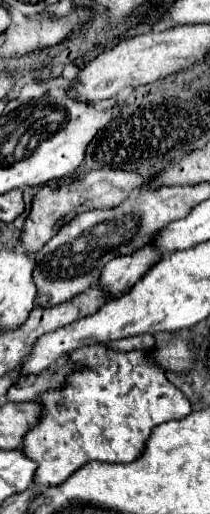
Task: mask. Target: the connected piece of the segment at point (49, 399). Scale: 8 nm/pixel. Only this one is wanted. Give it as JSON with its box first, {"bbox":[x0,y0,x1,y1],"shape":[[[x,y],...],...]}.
{"bbox":[21,345,193,487],"shape":[[[91,345],[89,349],[77,349],[77,353],[71,353],[69,363],[77,365],[77,369],[65,375],[63,387],[39,393],[37,401],[41,403],[43,413],[37,423],[25,433],[21,445],[25,457],[37,463],[33,483],[41,487],[63,483],[71,473],[75,473],[89,461],[129,463],[139,457],[145,439],[155,425],[171,419],[183,419],[193,411],[189,399],[165,377],[163,367],[145,351],[119,353],[107,349],[105,345]]]}

